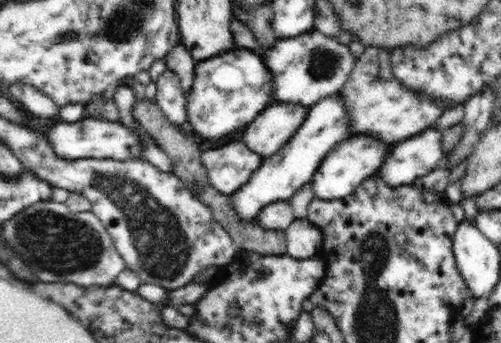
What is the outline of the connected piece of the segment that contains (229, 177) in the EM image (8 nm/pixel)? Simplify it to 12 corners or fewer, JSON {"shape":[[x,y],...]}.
{"shape":[[242,139],[205,151],[201,163],[215,189],[233,194],[264,158]]}

